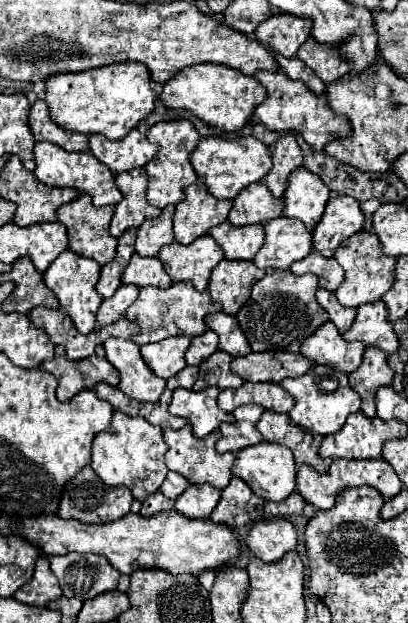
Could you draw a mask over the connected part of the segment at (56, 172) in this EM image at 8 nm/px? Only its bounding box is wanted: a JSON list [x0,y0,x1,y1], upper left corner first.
[33,141,121,205]

